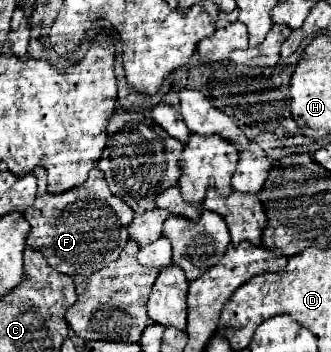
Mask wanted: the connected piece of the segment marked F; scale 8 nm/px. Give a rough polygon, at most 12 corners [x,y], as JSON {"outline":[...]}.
{"outline":[[92,172],[24,212],[28,246],[90,276],[128,242],[134,212]]}

